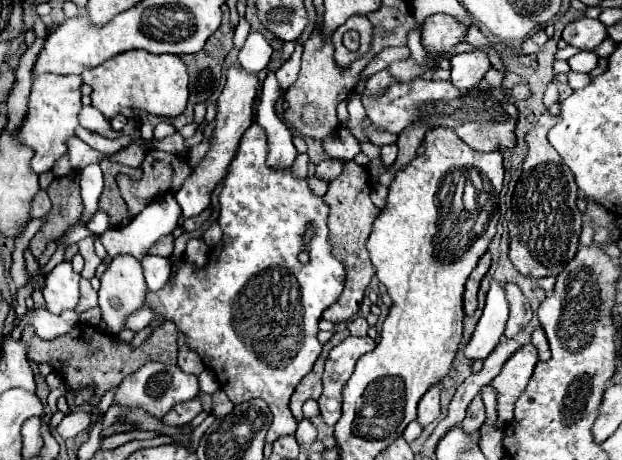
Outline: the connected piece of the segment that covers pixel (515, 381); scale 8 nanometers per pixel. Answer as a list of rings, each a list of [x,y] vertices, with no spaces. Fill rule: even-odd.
[[[524,344],[518,352],[514,352],[506,360],[500,374],[490,382],[490,386],[494,388],[494,392],[498,396],[498,406],[496,406],[498,418],[494,422],[494,428],[504,430],[506,424],[512,420],[514,404],[516,404],[518,396],[524,392],[536,362],[538,362],[536,348],[532,344]]]

